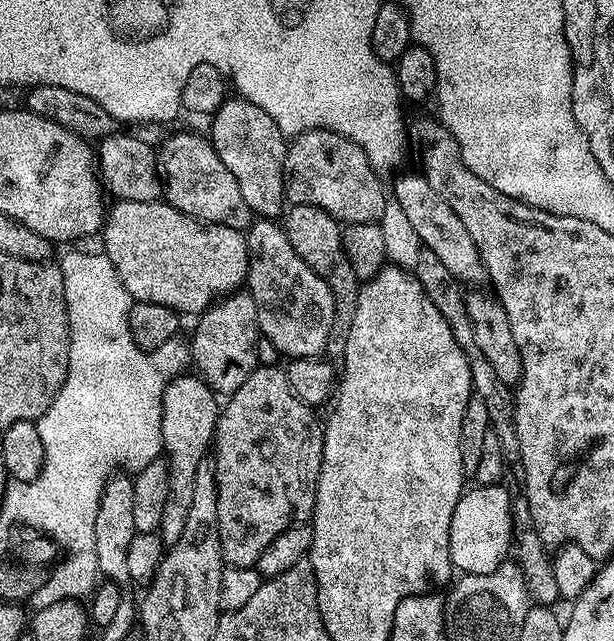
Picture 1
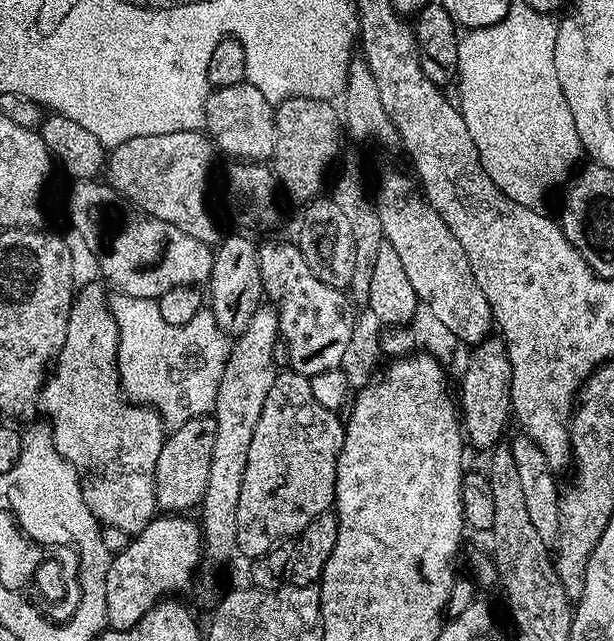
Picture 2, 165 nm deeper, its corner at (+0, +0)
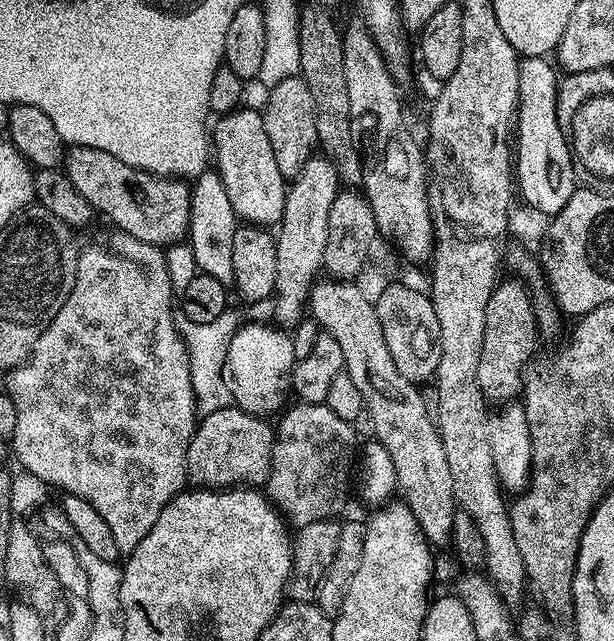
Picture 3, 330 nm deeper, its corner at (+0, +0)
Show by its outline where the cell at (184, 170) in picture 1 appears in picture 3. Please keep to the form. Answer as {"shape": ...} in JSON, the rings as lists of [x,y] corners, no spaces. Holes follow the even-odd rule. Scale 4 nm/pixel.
{"shape":[[[90,146],[69,147],[62,170],[70,182],[74,182],[74,190],[90,202],[95,213],[100,215],[101,212],[137,243],[164,248],[189,233],[192,193],[183,179],[156,176],[153,172],[126,166],[126,162],[114,158],[114,154],[106,154],[106,150],[94,150]]]}

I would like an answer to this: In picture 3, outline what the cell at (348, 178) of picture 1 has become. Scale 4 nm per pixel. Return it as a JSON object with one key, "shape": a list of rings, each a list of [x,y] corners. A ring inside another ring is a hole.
{"shape":[[[297,74],[267,89],[268,101],[262,107],[266,135],[270,138],[278,168],[286,178],[295,178],[311,160],[318,148],[314,98],[310,98],[310,86],[303,75]]]}

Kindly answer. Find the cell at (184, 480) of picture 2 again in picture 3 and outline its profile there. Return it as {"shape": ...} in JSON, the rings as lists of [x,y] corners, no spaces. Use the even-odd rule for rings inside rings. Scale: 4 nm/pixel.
{"shape":[[[237,406],[219,408],[207,413],[197,423],[196,433],[186,454],[188,480],[202,488],[264,486],[272,469],[274,428],[267,419],[244,412]]]}

